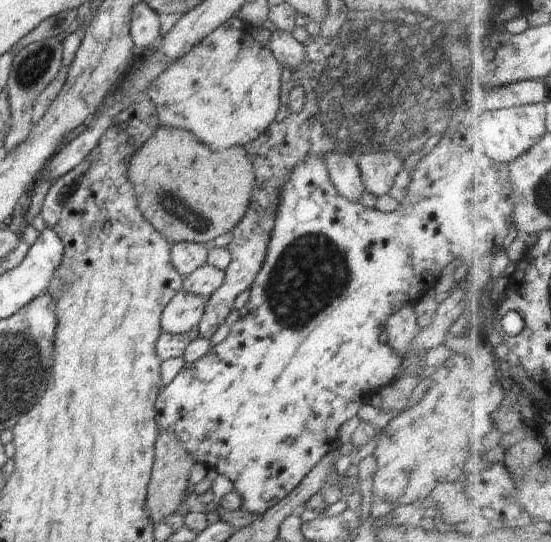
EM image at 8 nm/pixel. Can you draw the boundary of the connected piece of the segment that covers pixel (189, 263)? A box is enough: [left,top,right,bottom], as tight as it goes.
[170,243,208,277]

